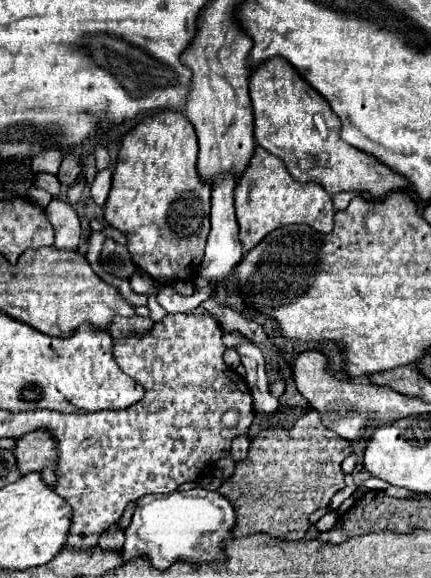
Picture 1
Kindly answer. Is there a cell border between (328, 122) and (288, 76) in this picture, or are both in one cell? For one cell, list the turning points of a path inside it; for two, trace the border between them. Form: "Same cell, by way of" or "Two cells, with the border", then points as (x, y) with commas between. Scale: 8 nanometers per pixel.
Same cell, by way of (325, 106)

